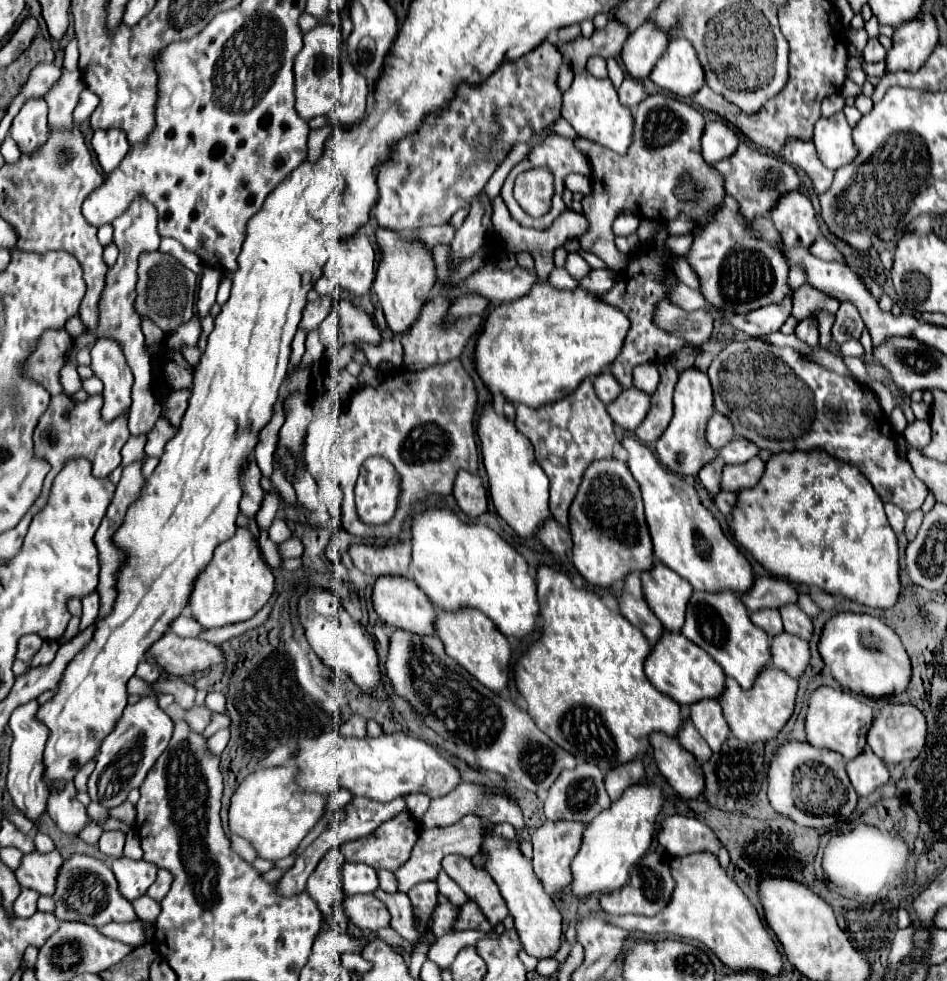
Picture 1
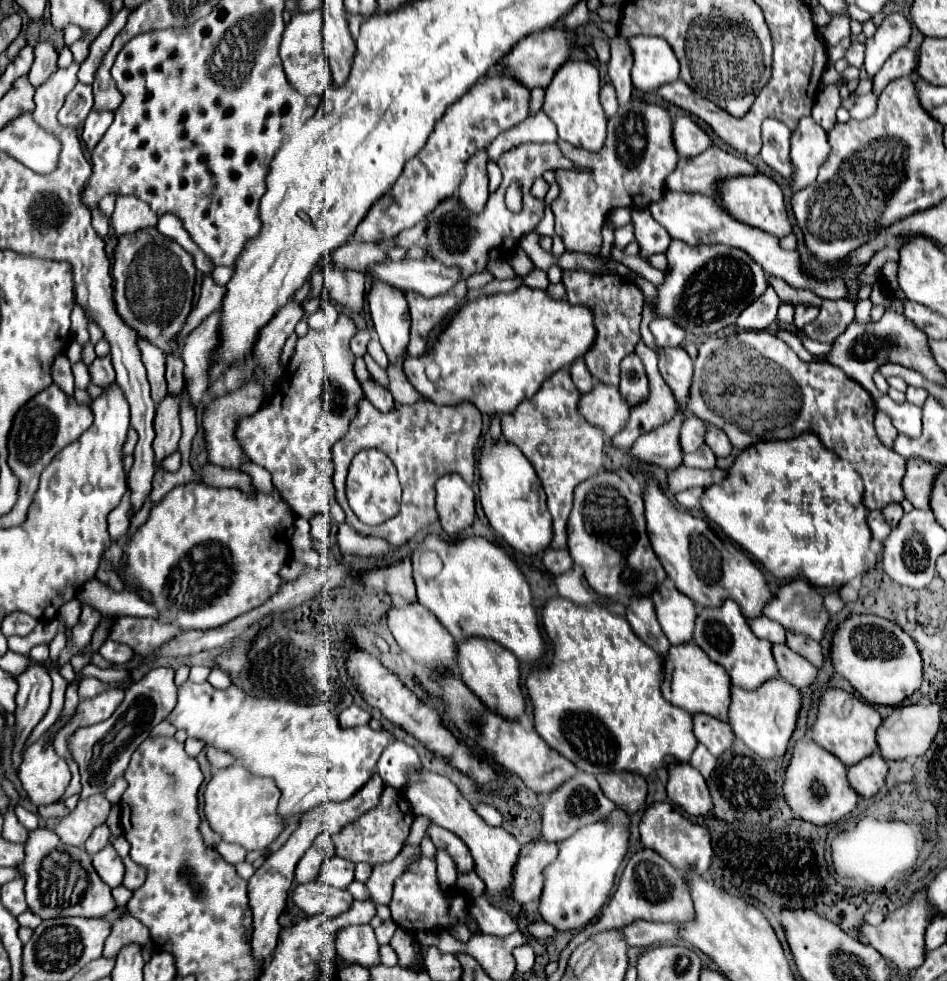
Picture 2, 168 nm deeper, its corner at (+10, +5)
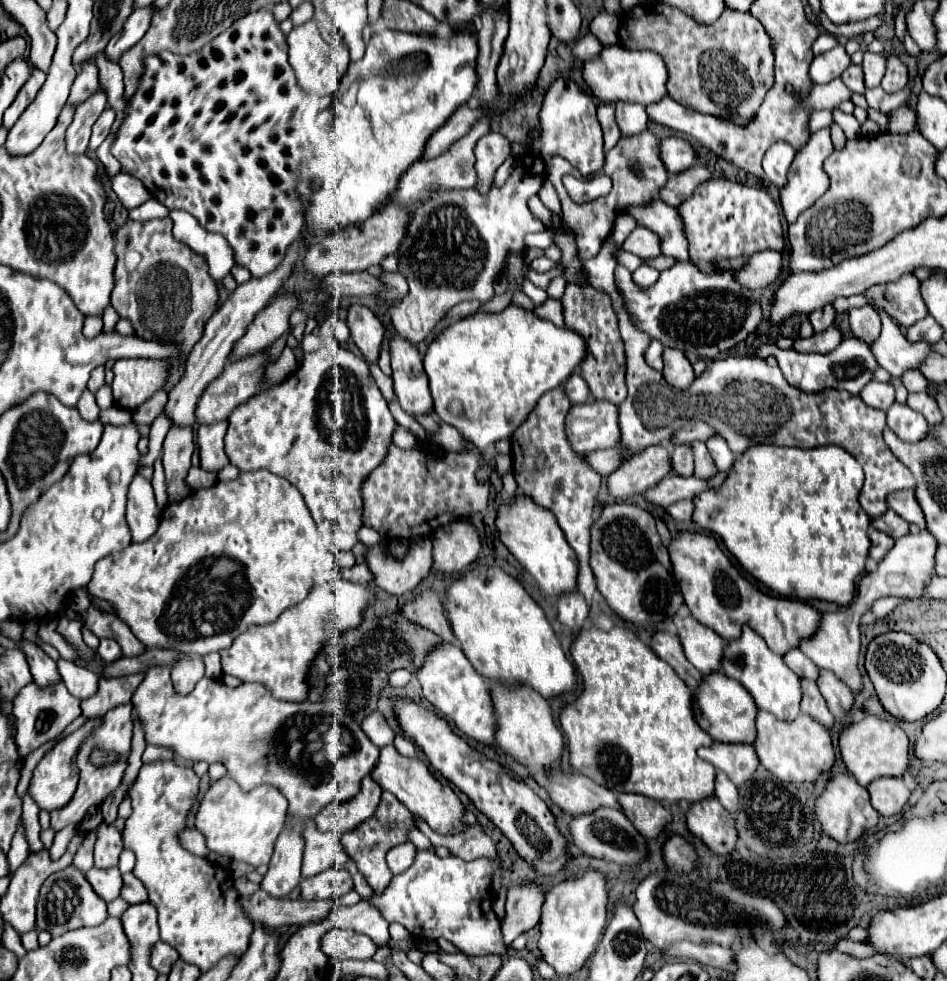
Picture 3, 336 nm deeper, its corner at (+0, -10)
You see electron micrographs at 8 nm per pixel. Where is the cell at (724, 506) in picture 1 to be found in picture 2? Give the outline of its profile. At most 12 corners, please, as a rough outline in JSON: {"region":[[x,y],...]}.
{"region":[[689,488],[675,498],[681,506],[693,510],[699,506],[703,488]]}

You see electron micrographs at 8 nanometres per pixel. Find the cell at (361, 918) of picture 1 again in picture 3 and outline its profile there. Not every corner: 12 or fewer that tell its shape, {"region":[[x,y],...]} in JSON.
{"region":[[241,897],[251,921],[267,927],[325,919],[335,899],[275,899]]}

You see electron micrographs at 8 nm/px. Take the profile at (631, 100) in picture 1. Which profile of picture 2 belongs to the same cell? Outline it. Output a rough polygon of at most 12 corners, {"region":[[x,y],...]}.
{"region":[[605,84],[599,92],[605,116],[611,118],[617,108],[615,88]]}

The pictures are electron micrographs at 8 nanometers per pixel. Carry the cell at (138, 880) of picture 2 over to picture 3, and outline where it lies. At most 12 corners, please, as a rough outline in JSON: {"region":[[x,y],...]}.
{"region":[[133,873],[123,875],[121,897],[127,903],[147,901],[147,889]]}

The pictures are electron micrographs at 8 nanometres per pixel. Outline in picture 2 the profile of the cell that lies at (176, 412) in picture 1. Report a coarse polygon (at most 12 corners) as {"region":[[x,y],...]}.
{"region":[[155,226],[119,236],[117,314],[167,354],[183,388],[177,336],[193,308],[193,258]]}

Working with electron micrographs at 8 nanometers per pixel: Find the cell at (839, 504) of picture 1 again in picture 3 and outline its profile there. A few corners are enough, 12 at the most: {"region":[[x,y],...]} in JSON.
{"region":[[759,445],[693,521],[777,595],[849,605],[871,521],[837,445]]}

